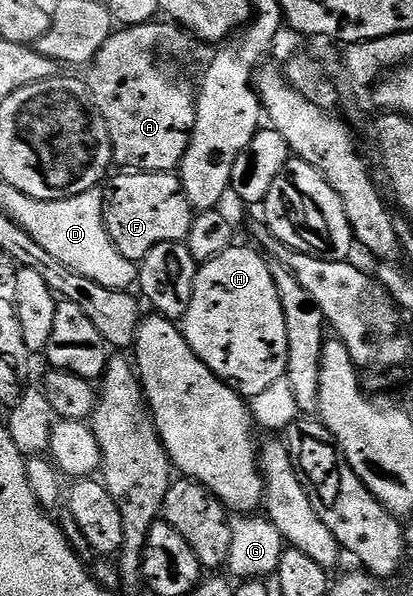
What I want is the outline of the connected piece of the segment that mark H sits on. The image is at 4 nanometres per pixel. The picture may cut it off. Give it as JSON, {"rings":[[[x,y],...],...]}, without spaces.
{"rings":[[[234,246],[218,254],[218,258],[210,258],[197,267],[194,294],[190,298],[190,306],[182,321],[182,331],[190,350],[217,378],[236,389],[241,396],[255,398],[274,385],[274,382],[286,376],[288,370],[286,314],[282,314],[278,286],[274,286],[274,278],[268,269],[269,261],[255,247],[252,247],[253,249],[240,247]]]}

